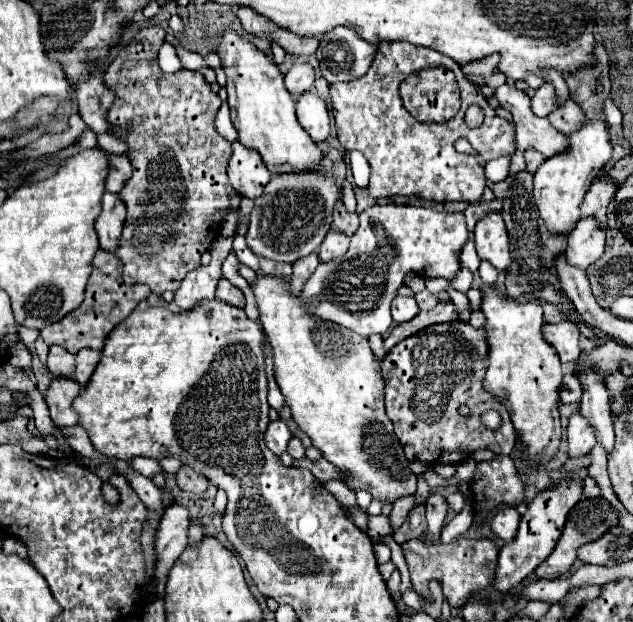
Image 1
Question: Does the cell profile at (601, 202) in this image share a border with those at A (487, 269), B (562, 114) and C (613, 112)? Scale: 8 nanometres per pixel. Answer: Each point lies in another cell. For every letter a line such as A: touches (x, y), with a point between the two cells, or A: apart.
A: apart
B: apart
C: apart

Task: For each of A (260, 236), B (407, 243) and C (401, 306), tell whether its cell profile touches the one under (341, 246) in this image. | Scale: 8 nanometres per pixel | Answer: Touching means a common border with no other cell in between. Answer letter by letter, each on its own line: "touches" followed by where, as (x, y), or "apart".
A: touches (323, 239)
B: touches (338, 256)
C: apart

